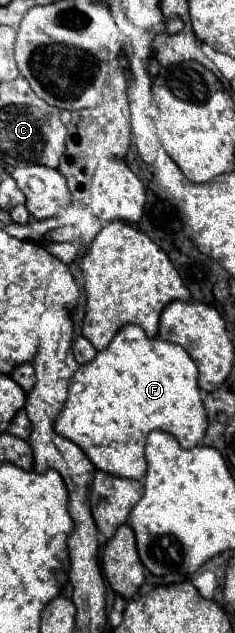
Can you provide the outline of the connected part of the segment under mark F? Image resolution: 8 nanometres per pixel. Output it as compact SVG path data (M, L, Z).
M128 324L114 336L106 350L78 368L70 382L68 402L56 418L54 430L78 444L96 468L114 476L142 480L146 476L144 444L148 432L160 428L162 432L174 434L182 448L202 442L206 432L206 410L200 394L196 364L182 346L160 338L148 338L140 326Z

